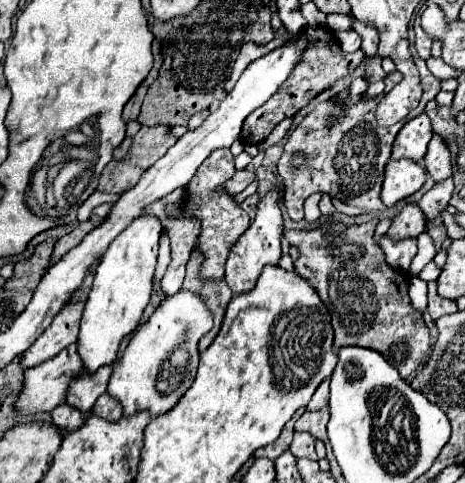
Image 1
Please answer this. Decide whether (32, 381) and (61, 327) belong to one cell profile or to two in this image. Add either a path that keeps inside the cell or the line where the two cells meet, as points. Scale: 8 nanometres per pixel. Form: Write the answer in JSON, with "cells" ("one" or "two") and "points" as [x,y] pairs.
{"cells":"two","points":[[24,370],[53,359],[63,349],[76,343]]}

